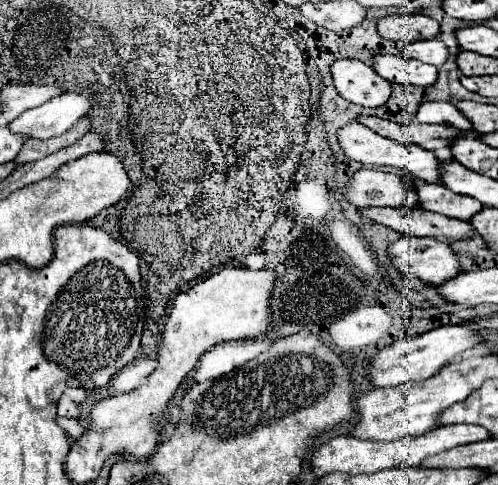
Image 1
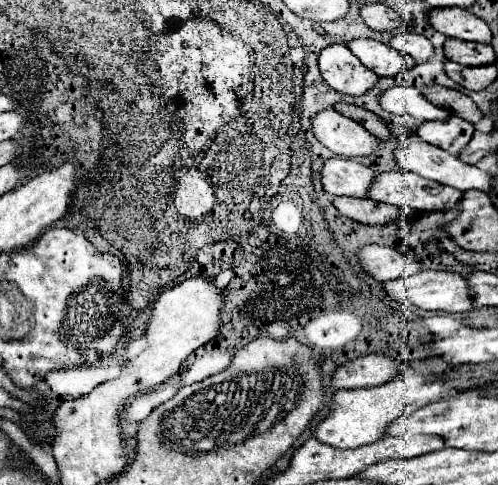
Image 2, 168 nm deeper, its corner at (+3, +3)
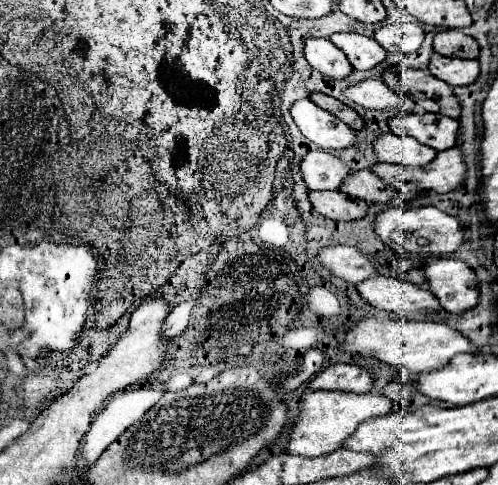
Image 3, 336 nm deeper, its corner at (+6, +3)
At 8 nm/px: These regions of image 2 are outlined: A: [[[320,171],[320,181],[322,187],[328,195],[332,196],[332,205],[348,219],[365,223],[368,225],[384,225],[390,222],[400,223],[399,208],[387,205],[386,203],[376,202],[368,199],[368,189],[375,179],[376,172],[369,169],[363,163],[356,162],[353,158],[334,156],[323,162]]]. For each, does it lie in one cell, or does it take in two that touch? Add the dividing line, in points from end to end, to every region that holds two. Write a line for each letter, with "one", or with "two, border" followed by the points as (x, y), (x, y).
A: two, border (366, 196), (341, 195), (333, 198)

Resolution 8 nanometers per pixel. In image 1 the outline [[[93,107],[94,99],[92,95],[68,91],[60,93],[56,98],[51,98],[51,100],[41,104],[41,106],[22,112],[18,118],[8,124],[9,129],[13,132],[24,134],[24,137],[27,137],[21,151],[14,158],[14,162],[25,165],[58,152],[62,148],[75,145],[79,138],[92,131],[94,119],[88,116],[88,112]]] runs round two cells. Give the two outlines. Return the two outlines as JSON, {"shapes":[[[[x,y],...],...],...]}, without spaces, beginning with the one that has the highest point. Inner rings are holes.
{"shapes":[[[[78,92],[60,93],[45,104],[22,112],[9,123],[9,129],[24,137],[49,139],[70,130],[79,119],[87,116],[94,107],[90,94]]],[[[83,116],[79,119],[70,130],[61,134],[61,136],[54,136],[54,138],[40,139],[40,138],[29,138],[23,143],[21,151],[14,158],[14,162],[20,165],[28,164],[29,162],[35,162],[40,160],[44,156],[49,156],[62,150],[62,148],[68,148],[68,146],[75,145],[75,142],[83,135],[88,134],[92,131],[94,119],[91,117]]]]}

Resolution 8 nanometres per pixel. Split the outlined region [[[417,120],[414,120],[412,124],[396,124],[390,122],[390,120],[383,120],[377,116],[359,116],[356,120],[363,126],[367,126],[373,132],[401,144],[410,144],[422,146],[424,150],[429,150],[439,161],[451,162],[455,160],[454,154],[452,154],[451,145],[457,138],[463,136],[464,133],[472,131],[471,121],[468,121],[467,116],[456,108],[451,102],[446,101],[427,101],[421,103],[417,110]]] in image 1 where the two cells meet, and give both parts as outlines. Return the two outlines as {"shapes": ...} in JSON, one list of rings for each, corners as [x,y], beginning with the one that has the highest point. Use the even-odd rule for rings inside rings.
{"shapes":[[[[427,101],[417,110],[417,120],[421,123],[452,126],[467,133],[472,131],[471,121],[451,102]]],[[[363,115],[356,120],[373,132],[401,144],[422,146],[424,150],[429,150],[442,162],[455,160],[451,145],[457,138],[464,135],[462,130],[452,126],[421,123],[418,120],[406,125],[383,120],[377,116]]]]}

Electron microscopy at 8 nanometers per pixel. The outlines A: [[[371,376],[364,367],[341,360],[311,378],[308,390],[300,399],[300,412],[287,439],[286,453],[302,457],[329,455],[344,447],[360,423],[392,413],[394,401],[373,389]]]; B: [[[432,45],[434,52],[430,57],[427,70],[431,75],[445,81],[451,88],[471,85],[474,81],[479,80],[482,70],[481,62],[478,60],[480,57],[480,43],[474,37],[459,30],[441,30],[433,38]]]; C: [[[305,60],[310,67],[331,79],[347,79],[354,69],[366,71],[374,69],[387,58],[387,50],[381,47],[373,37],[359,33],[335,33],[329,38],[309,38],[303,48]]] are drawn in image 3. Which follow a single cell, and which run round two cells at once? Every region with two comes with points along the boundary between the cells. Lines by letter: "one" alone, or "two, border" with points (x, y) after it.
A: two, border (308, 390), (327, 389), (353, 392), (373, 390)
B: two, border (433, 52), (443, 56), (477, 60)
C: two, border (329, 38), (346, 56), (354, 68)

